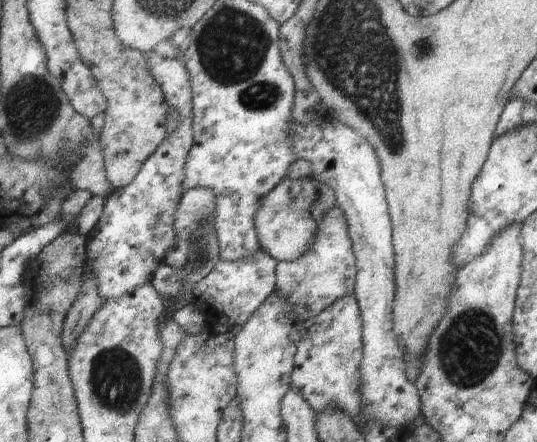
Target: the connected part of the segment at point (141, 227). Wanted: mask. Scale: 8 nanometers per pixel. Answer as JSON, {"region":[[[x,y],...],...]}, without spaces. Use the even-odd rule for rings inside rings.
{"region":[[[156,52],[147,54],[150,71],[163,89],[166,101],[169,105],[178,108],[181,113],[179,125],[169,138],[163,141],[153,156],[143,164],[136,179],[126,187],[118,188],[106,198],[104,211],[92,228],[86,252],[85,272],[94,275],[94,282],[98,287],[103,302],[120,299],[127,293],[133,293],[144,284],[151,282],[155,270],[166,263],[171,249],[176,245],[178,236],[176,233],[176,212],[181,204],[183,195],[186,194],[183,183],[186,179],[186,164],[189,151],[194,145],[194,94],[191,84],[191,75],[181,58],[169,60],[161,59]]]}

